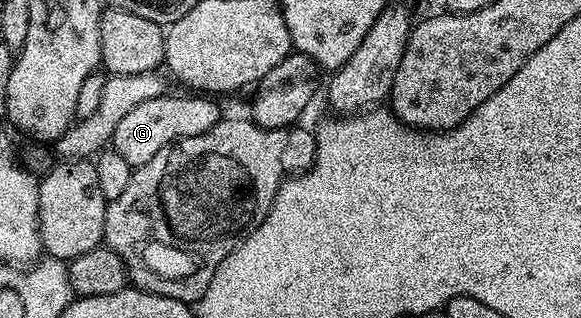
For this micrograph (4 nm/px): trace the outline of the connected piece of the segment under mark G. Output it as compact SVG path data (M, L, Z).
M167 94L160 98L152 98L148 102L140 102L136 110L131 110L128 115L120 121L120 126L116 126L114 139L112 141L113 151L128 162L131 169L142 168L160 150L164 150L170 144L177 144L179 140L204 134L218 125L223 119L224 112L218 109L217 99L206 94L186 94L190 96L173 96Z

